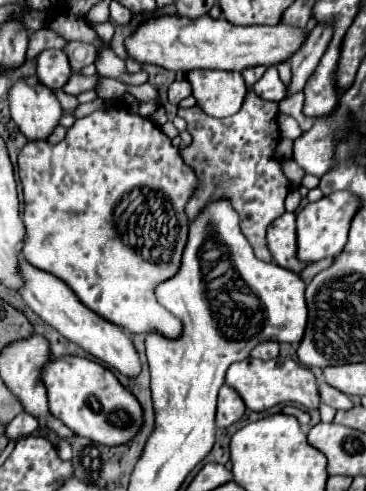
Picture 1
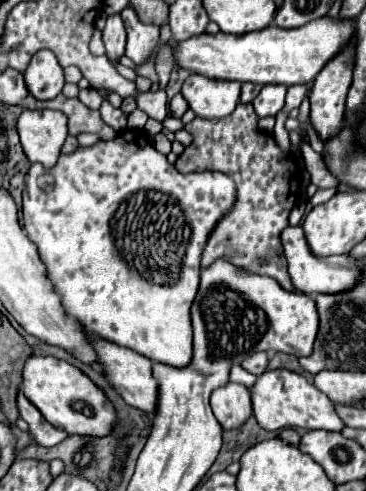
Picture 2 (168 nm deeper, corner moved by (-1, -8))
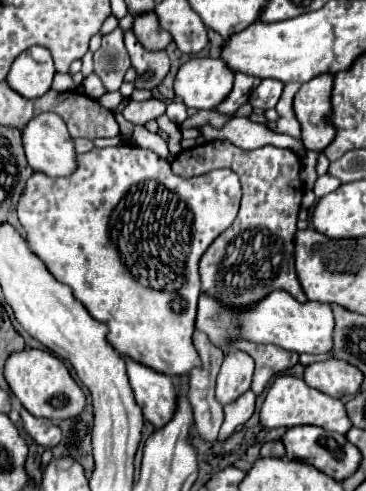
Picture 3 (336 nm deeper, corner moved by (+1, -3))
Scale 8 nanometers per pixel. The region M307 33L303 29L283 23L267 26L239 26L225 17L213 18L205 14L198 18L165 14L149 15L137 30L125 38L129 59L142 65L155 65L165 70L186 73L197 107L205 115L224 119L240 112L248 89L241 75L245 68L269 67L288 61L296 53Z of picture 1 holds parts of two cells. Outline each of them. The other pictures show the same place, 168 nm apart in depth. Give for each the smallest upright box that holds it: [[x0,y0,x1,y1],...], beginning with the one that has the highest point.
[[124,13,306,73],[186,69,248,119]]

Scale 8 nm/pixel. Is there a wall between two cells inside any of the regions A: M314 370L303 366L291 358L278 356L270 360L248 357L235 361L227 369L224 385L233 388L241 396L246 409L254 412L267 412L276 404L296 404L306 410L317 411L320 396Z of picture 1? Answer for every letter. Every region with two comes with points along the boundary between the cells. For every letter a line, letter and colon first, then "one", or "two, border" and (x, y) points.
A: one

